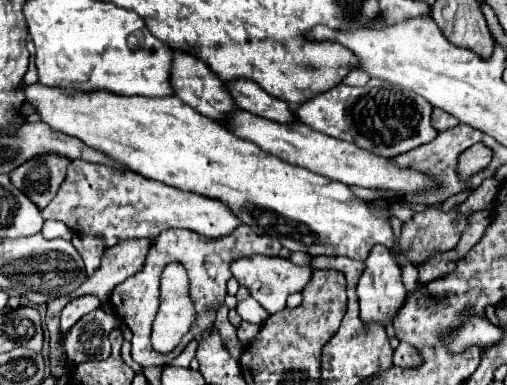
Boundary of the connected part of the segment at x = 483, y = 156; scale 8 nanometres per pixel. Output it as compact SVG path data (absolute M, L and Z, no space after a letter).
M477 143L469 147L465 153L461 153L461 177L467 177L469 173L475 173L477 169L483 169L491 161L491 149Z

